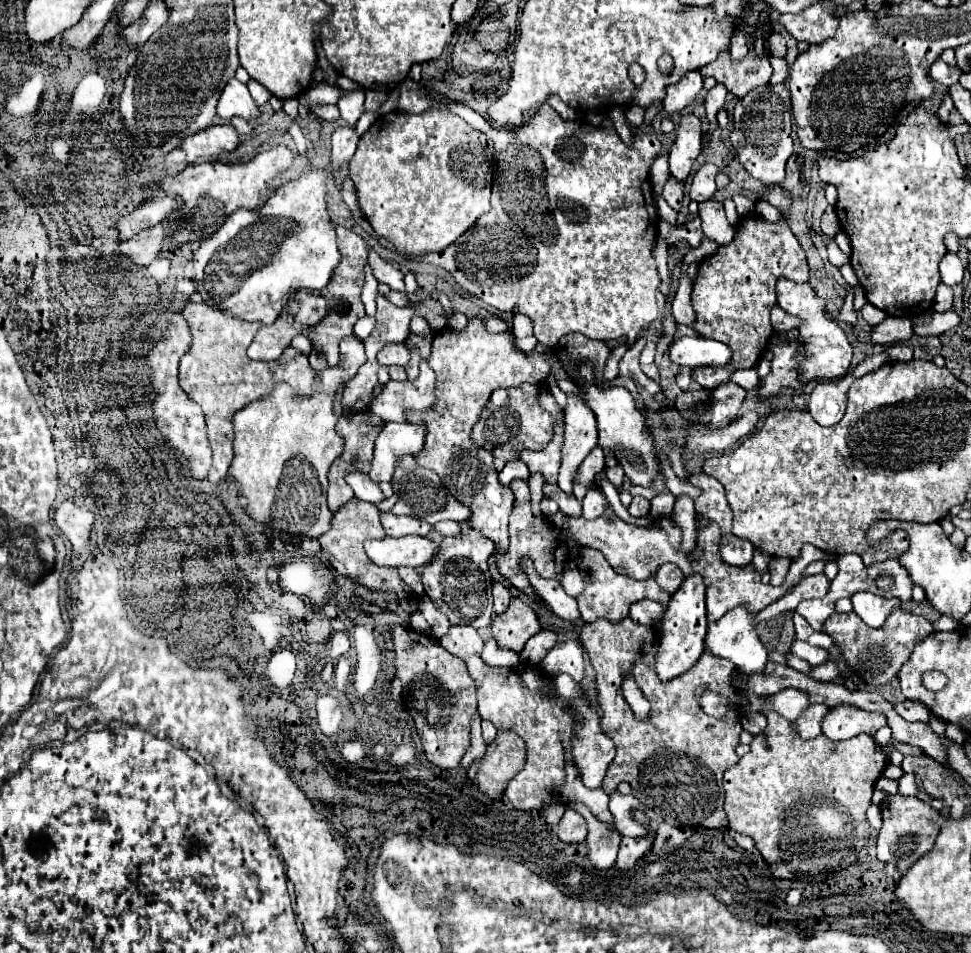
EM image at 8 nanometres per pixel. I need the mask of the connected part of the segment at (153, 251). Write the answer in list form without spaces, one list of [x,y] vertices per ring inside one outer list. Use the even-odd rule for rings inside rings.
[[[165,221],[165,223],[159,223],[151,229],[147,229],[147,231],[141,231],[133,239],[119,243],[117,253],[131,259],[135,265],[147,267],[159,255],[163,241],[169,239],[173,227],[175,225],[171,221]]]

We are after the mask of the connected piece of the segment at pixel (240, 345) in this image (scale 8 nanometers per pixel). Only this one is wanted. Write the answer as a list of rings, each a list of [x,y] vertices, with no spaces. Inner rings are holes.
[[[187,303],[183,317],[189,323],[193,343],[189,353],[181,359],[179,365],[179,385],[181,389],[201,405],[205,413],[209,445],[213,449],[213,467],[207,475],[211,483],[219,483],[227,477],[231,459],[233,459],[233,415],[251,401],[267,397],[279,381],[285,381],[293,387],[297,397],[311,397],[317,373],[311,369],[307,355],[293,349],[291,345],[283,351],[277,361],[253,361],[247,357],[247,347],[259,331],[257,323],[235,319],[229,313],[223,313],[205,303]]]

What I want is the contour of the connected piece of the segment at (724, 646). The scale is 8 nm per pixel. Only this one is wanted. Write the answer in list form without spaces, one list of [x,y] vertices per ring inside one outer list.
[[[745,607],[731,609],[719,621],[709,623],[709,627],[707,627],[707,641],[705,641],[705,649],[709,653],[713,653],[715,657],[723,657],[723,659],[733,661],[747,675],[761,673],[765,663],[767,663],[767,649],[759,641],[757,633],[755,633],[755,629],[751,625],[751,619],[753,619],[753,615]]]

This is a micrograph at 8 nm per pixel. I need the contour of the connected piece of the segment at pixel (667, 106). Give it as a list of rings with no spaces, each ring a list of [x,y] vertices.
[[[691,71],[683,77],[683,81],[677,81],[675,85],[667,87],[667,97],[663,99],[663,109],[669,113],[677,113],[679,109],[687,107],[697,93],[703,89],[703,77],[699,71]]]

